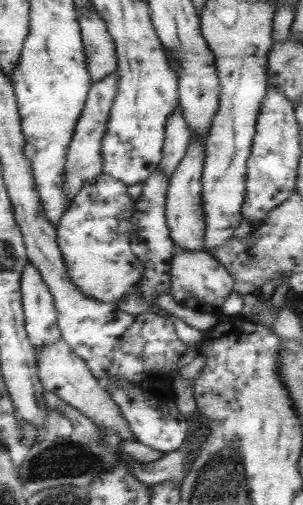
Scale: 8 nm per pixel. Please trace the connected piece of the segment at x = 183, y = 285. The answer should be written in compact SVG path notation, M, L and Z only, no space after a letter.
M173 245L170 291L174 301L183 307L190 307L202 313L219 313L224 299L232 292L234 276L228 272L224 264L218 262L206 250L186 250L186 248Z

